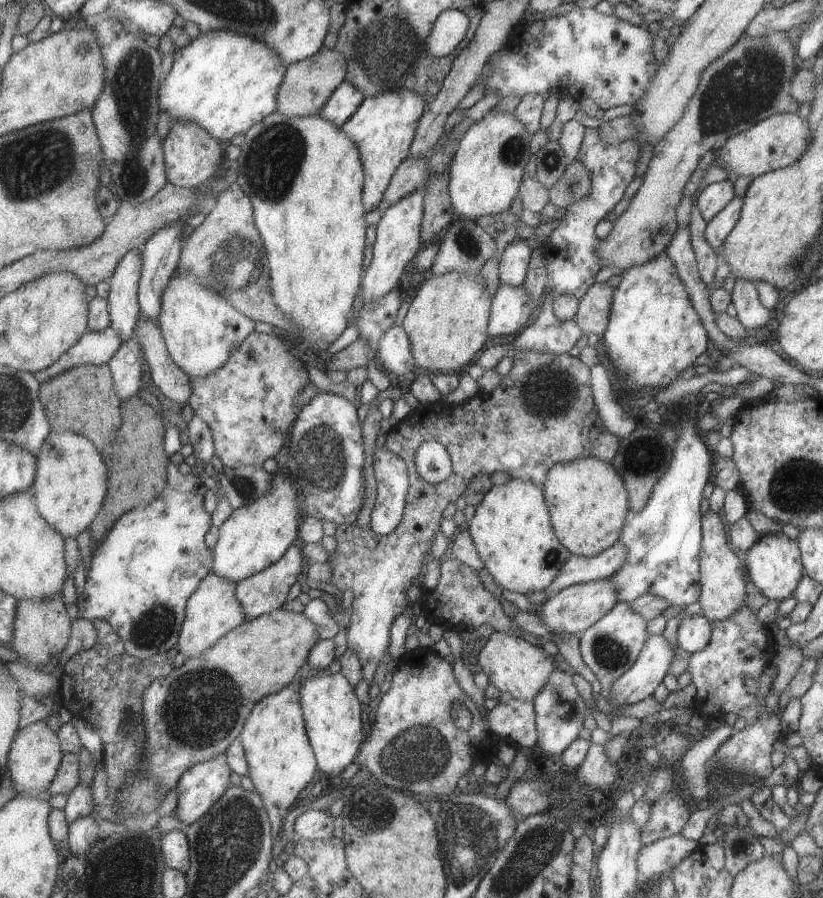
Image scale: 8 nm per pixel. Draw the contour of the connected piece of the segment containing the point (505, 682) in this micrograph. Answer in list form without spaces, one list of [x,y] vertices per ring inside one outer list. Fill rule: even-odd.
[[[494,631],[477,655],[477,670],[488,676],[490,684],[500,692],[510,692],[514,699],[533,700],[555,669],[554,656],[546,655],[542,646],[532,645],[518,635]]]

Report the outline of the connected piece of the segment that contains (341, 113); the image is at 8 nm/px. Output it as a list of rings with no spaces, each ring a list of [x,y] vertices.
[[[345,80],[330,95],[320,114],[332,121],[332,124],[341,127],[360,108],[364,98],[363,92]]]

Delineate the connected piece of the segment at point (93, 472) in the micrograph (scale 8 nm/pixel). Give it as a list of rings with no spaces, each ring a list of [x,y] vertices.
[[[51,430],[37,459],[38,470],[32,491],[38,512],[64,538],[76,538],[92,524],[106,498],[109,472],[102,452],[89,438],[73,430]]]

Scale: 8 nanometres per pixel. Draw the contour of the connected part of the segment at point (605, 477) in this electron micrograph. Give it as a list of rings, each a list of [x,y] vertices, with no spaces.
[[[578,457],[550,467],[543,486],[551,523],[572,555],[593,557],[619,540],[629,508],[629,492],[616,467],[596,457]]]

